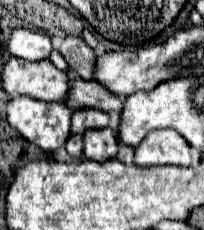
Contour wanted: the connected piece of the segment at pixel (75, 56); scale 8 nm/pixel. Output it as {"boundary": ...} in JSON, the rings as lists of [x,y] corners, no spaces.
{"boundary":[[[66,37],[64,41],[60,41],[58,53],[66,59],[68,67],[78,73],[78,77],[86,81],[92,77],[96,57],[94,57],[94,51],[84,43],[82,37]]]}

